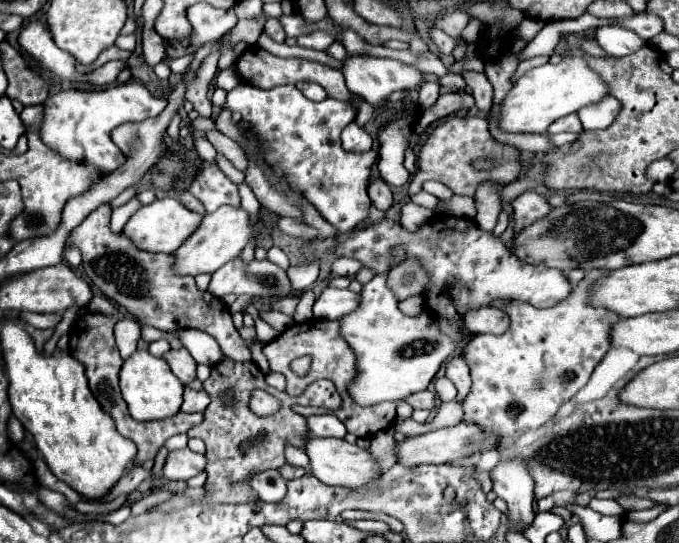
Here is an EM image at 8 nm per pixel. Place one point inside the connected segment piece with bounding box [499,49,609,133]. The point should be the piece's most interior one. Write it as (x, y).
(546, 93)

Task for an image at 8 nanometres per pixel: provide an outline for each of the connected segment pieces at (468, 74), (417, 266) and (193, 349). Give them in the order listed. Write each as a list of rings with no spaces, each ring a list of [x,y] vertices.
[[[465,71],[461,73],[465,83],[473,89],[473,97],[475,97],[475,105],[477,109],[485,115],[491,109],[493,103],[493,87],[489,83],[489,79],[485,77],[485,73],[475,73],[475,71]]]
[[[409,259],[389,273],[389,285],[395,291],[395,295],[403,301],[411,295],[423,293],[423,289],[427,287],[425,281],[429,281],[427,277],[429,275],[421,267],[421,263],[415,259]]]
[[[183,329],[183,331],[177,331],[179,339],[183,341],[183,347],[189,349],[189,353],[193,355],[193,359],[197,363],[203,363],[203,365],[215,365],[217,361],[223,359],[223,351],[219,347],[219,343],[203,333],[203,331],[191,331],[191,329]]]

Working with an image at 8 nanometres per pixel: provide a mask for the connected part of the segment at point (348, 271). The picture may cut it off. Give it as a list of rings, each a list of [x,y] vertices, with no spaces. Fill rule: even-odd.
[[[341,257],[341,259],[337,259],[339,261],[339,275],[347,275],[347,277],[353,277],[363,265],[357,261],[357,259],[347,259],[347,257]]]

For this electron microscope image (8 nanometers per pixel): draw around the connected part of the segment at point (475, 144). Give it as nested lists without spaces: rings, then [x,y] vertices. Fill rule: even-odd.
[[[453,117],[453,123],[447,123],[444,119],[429,135],[427,143],[423,145],[419,153],[419,171],[413,175],[409,183],[409,195],[415,195],[423,189],[423,183],[429,179],[445,183],[455,195],[467,195],[475,197],[475,191],[481,183],[497,183],[497,185],[507,185],[515,181],[521,173],[519,165],[519,149],[511,145],[501,145],[493,141],[493,137],[487,131],[487,119],[485,117]],[[493,147],[501,147],[507,151],[507,155],[497,155],[493,153]],[[479,157],[491,157],[497,161],[497,167],[493,171],[475,171],[471,167],[473,159]]]

